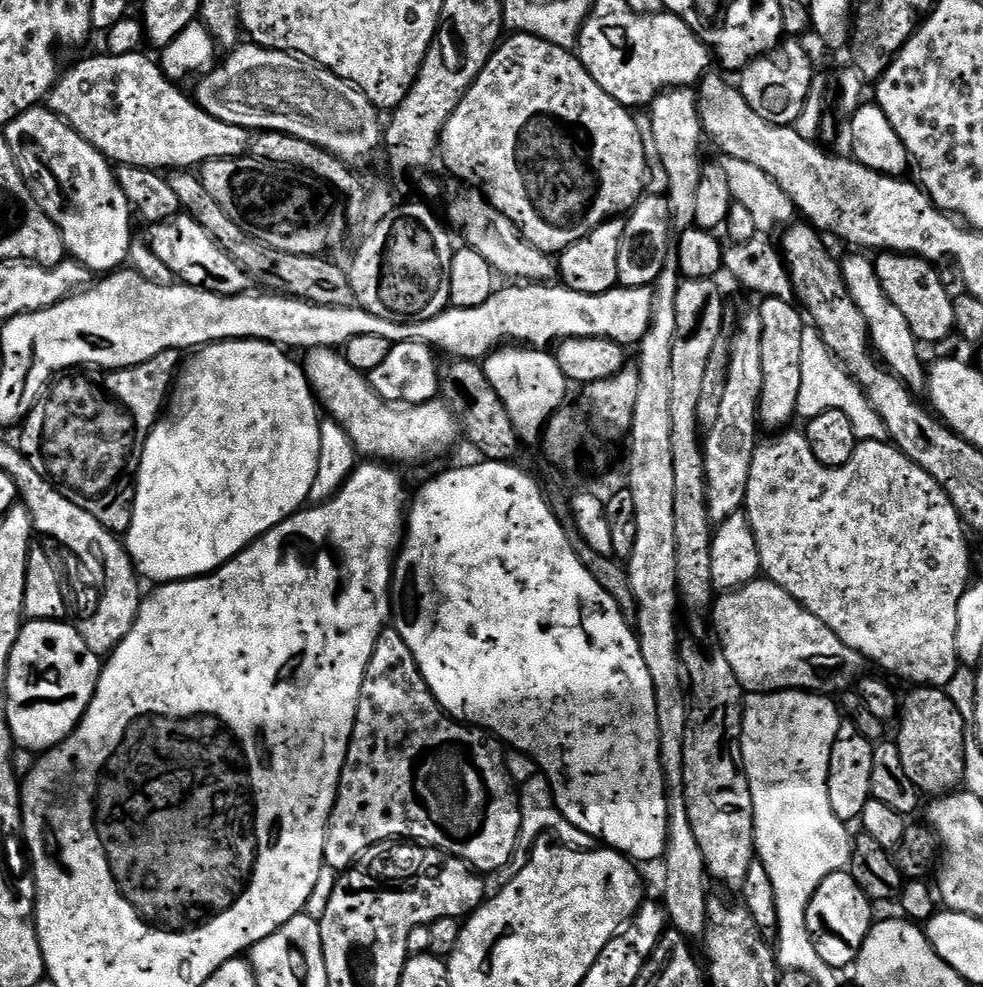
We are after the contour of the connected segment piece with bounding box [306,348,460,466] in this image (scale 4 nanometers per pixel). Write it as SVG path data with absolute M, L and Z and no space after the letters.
M314 348L307 356L308 383L312 385L317 401L323 411L346 430L361 457L372 462L391 462L401 466L416 464L427 456L440 456L455 446L456 435L460 432L456 425L457 413L443 399L407 406L389 404L373 388L367 375L356 369L347 355L336 348Z

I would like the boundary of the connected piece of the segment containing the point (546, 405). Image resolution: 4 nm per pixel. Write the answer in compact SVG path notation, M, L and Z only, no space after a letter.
M501 346L484 357L482 367L486 378L490 378L490 386L494 386L502 406L506 406L521 441L525 445L532 444L535 440L537 443L544 435L544 429L548 426L548 419L559 408L565 407L564 395L567 394L568 388L570 389L570 382L562 374L562 366L558 366L555 355L551 351L531 346Z

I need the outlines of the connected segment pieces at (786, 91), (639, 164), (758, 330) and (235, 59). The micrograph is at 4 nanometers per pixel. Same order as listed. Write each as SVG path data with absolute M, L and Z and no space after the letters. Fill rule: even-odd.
M791 38L781 41L774 52L751 61L740 76L738 87L754 112L771 124L788 127L795 125L802 114L816 82L814 64L807 50Z
M517 31L512 34L512 37L510 36L499 45L498 62L491 65L492 88L473 86L469 90L467 98L458 106L458 110L454 110L450 122L446 122L446 126L442 130L439 151L442 153L442 160L444 156L445 166L458 179L465 180L468 186L479 190L485 201L491 207L493 204L504 215L503 219L507 223L516 225L517 233L527 240L531 247L537 248L539 252L545 254L559 254L574 242L589 236L593 230L608 223L609 220L631 213L632 209L641 203L646 192L646 181L650 175L650 167L648 168L650 148L640 133L637 117L624 105L619 104L610 94L606 94L606 90L602 90L602 86L598 86L598 82L586 70L586 66L580 61L579 55L575 51L524 31Z
M758 308L745 312L740 328L736 332L729 355L726 394L722 397L722 410L718 410L718 422L707 429L706 453L704 465L708 478L708 513L713 525L719 526L722 521L737 515L744 508L746 490L750 482L750 466L754 462L754 454L758 447L756 428L760 419L760 394L762 390L762 316Z
M251 42L241 43L227 53L228 61L221 63L211 72L199 77L200 84L194 91L194 99L206 114L218 118L222 122L230 122L234 126L242 126L249 130L280 130L285 127L284 116L305 116L312 120L312 132L303 133L304 140L317 144L328 152L333 152L345 162L360 160L371 154L382 144L381 113L375 104L368 101L368 95L343 80L328 68L315 64L313 60L305 60L294 52L279 52L273 48L263 48ZM360 132L360 144L344 144L348 135L356 136Z

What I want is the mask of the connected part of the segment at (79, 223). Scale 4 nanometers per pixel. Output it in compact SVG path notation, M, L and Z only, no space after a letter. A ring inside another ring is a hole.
M47 106L26 110L9 124L3 125L2 135L13 148L16 164L35 200L59 227L66 252L68 248L67 255L94 274L111 274L123 269L129 263L134 243L134 207L123 192L117 169L110 161L93 144L86 142L86 138L74 131L67 120L54 114ZM25 136L29 136L40 149L27 152ZM54 179L60 186L53 182Z

